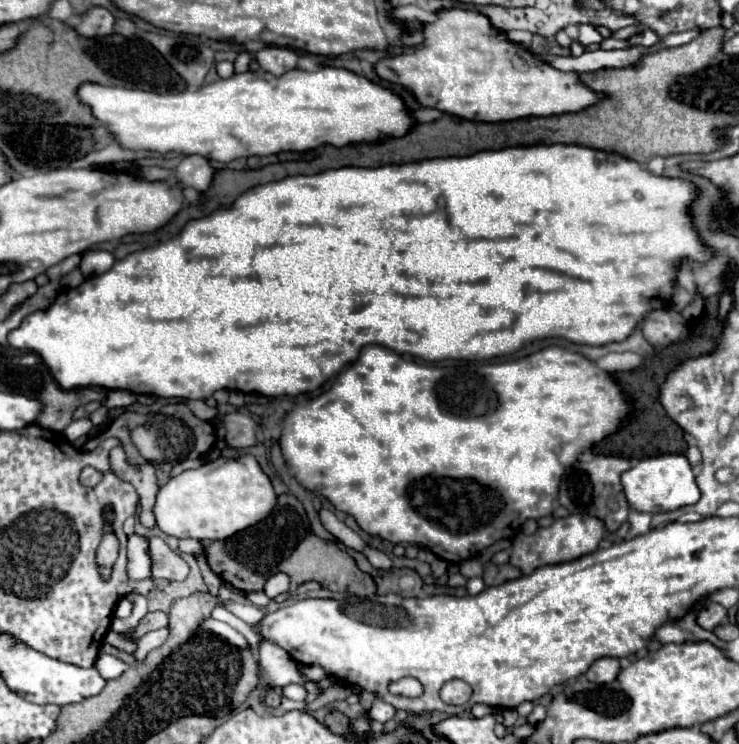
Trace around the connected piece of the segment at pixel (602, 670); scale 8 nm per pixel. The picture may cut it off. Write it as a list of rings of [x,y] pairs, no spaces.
[[[598,658],[586,672],[586,678],[598,684],[608,684],[616,678],[616,672],[620,670],[618,658]]]

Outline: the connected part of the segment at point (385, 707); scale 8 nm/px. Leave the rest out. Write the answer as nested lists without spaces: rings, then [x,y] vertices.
[[[376,700],[374,702],[374,706],[368,710],[370,712],[370,716],[374,718],[374,720],[378,720],[378,722],[388,722],[394,714],[396,714],[396,710],[390,706],[390,704],[386,704],[384,700]]]

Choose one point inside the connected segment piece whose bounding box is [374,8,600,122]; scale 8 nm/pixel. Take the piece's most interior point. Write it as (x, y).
(462, 67)

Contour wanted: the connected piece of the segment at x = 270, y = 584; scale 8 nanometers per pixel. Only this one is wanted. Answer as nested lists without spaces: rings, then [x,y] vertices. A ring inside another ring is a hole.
[[[278,573],[268,578],[268,582],[266,582],[264,586],[264,594],[266,594],[268,598],[273,599],[278,596],[278,594],[286,592],[289,587],[290,577],[287,574]]]

